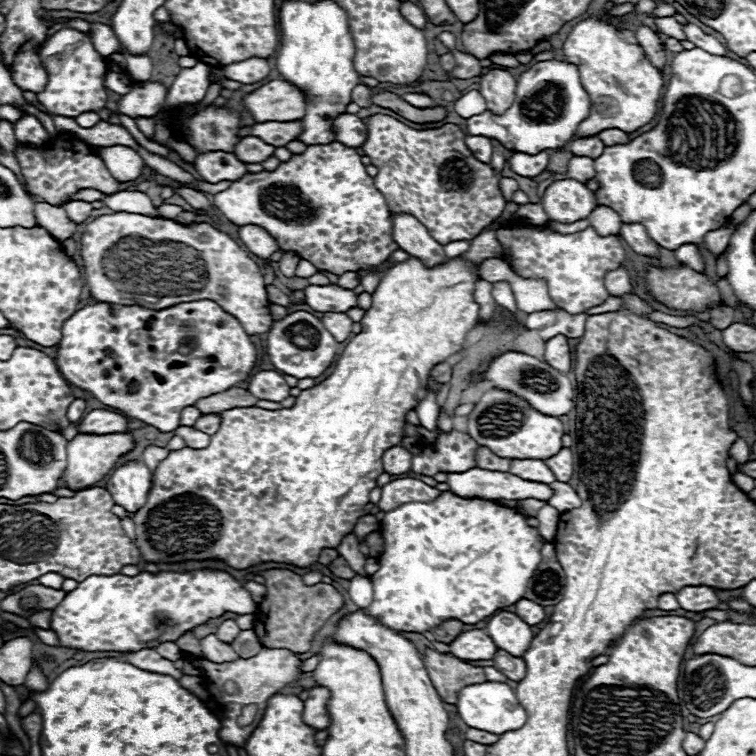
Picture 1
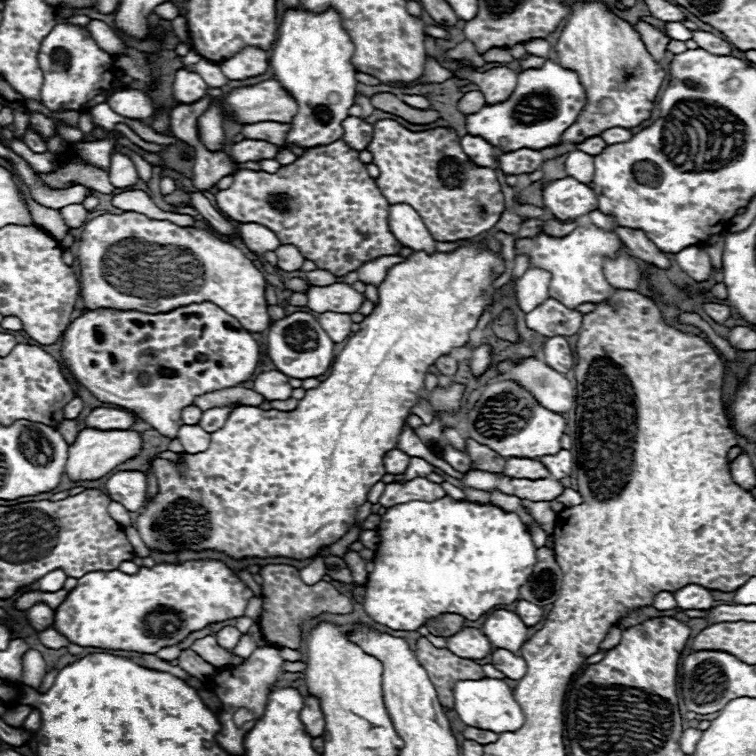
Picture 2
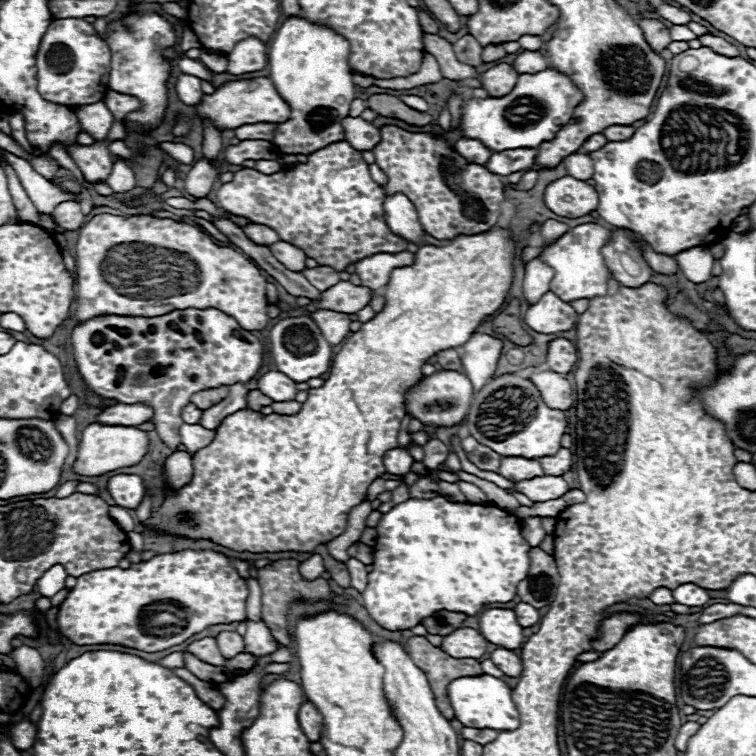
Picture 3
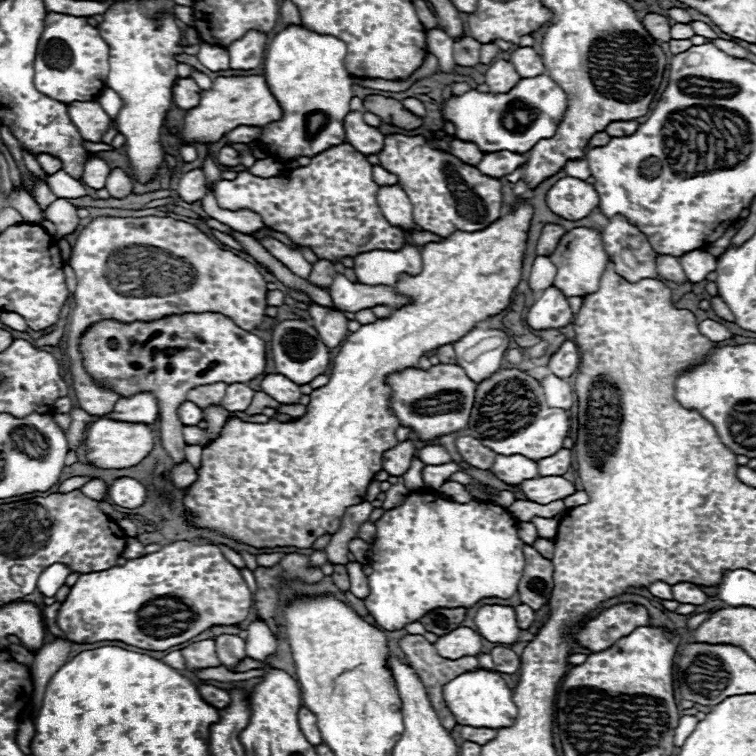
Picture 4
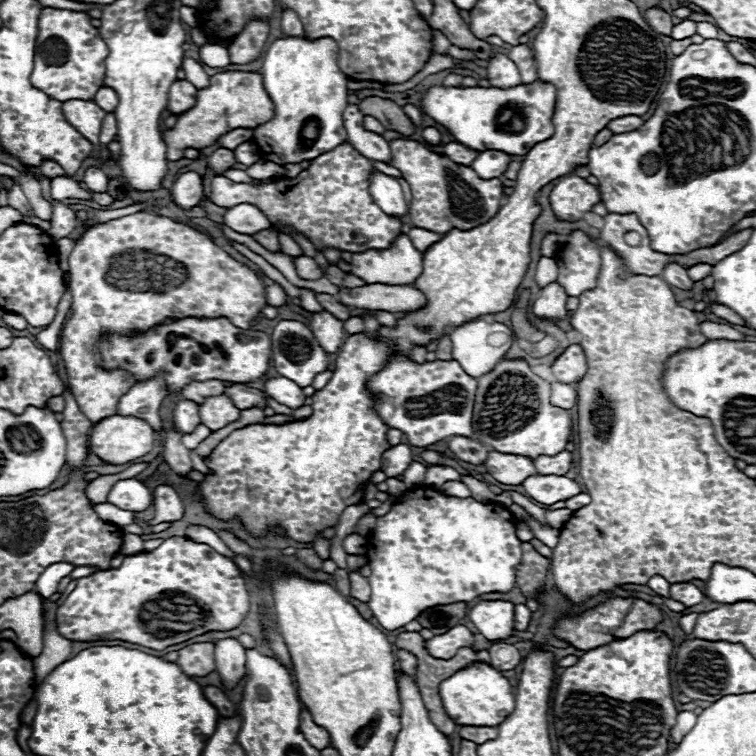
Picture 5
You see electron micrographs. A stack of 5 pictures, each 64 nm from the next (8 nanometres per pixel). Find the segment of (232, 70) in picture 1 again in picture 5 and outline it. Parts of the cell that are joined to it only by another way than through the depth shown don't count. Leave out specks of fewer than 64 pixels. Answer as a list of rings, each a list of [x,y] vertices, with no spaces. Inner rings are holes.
[[[252,20],[242,34],[238,34],[230,44],[228,44],[228,52],[230,52],[230,62],[232,64],[250,64],[254,60],[258,60],[258,56],[264,50],[266,38],[268,38],[268,30],[270,26],[266,22],[260,20]]]

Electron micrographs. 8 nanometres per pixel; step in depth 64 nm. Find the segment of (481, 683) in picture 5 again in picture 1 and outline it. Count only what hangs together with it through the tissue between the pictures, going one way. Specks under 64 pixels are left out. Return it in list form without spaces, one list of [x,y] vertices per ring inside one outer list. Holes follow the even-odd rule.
[[[482,682],[474,686],[466,686],[460,690],[458,702],[456,702],[460,718],[476,730],[486,730],[492,734],[504,734],[510,730],[518,730],[526,722],[526,710],[516,700],[514,690],[508,684],[502,682]]]

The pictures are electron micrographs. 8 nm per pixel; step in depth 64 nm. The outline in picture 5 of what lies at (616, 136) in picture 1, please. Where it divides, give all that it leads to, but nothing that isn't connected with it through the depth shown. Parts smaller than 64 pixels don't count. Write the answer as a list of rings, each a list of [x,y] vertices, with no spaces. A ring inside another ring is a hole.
[[[624,116],[624,118],[618,118],[614,122],[610,122],[606,128],[612,132],[612,134],[622,134],[622,132],[630,132],[630,130],[636,130],[638,126],[642,126],[642,118],[640,116]]]

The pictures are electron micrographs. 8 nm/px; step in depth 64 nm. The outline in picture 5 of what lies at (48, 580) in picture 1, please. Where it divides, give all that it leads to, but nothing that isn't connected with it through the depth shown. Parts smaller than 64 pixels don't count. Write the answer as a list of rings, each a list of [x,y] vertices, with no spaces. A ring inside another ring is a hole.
[[[56,562],[54,566],[48,566],[48,568],[40,574],[40,578],[38,578],[38,582],[36,582],[34,588],[36,588],[38,594],[42,594],[44,598],[50,598],[52,594],[56,594],[60,580],[62,580],[64,576],[68,576],[72,570],[74,570],[72,564],[68,564],[68,562]]]

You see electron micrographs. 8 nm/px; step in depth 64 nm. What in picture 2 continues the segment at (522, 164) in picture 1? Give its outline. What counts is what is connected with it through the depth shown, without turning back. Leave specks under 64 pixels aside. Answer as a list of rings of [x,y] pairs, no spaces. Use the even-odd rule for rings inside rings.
[[[516,150],[516,152],[506,152],[500,156],[502,170],[506,174],[532,174],[542,168],[546,158],[538,150]]]

